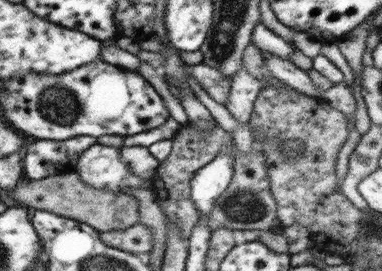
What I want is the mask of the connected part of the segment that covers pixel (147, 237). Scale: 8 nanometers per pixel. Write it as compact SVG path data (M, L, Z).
M143 223L124 230L100 232L100 239L107 247L120 249L131 254L150 253L153 250L153 231Z

